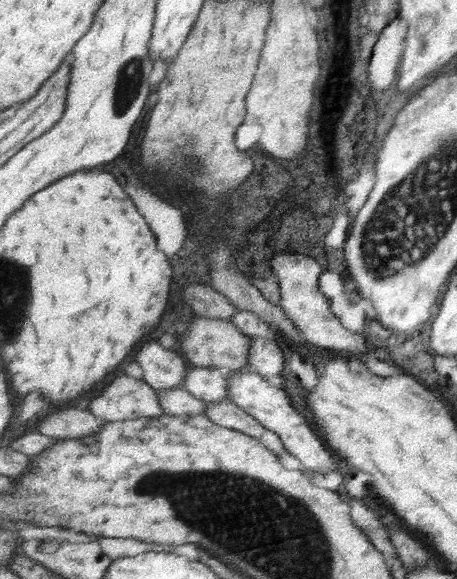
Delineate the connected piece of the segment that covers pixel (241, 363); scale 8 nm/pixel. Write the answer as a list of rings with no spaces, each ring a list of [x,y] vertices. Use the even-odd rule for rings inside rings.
[[[193,316],[186,332],[179,338],[178,344],[182,355],[188,364],[194,367],[208,369],[227,369],[232,373],[249,371],[248,352],[250,352],[250,337],[246,336],[237,326],[230,321],[220,318],[206,318]]]

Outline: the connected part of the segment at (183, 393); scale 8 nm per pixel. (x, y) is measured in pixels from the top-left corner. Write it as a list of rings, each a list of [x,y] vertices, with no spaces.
[[[182,387],[172,389],[156,390],[159,404],[164,410],[165,414],[172,416],[180,416],[180,414],[186,414],[186,416],[202,416],[204,410],[206,410],[207,404],[195,398],[192,394]]]

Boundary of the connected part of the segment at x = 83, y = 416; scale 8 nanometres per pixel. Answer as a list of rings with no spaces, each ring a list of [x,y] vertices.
[[[62,408],[39,420],[36,433],[55,439],[78,439],[101,432],[100,424],[103,421],[88,409]]]

